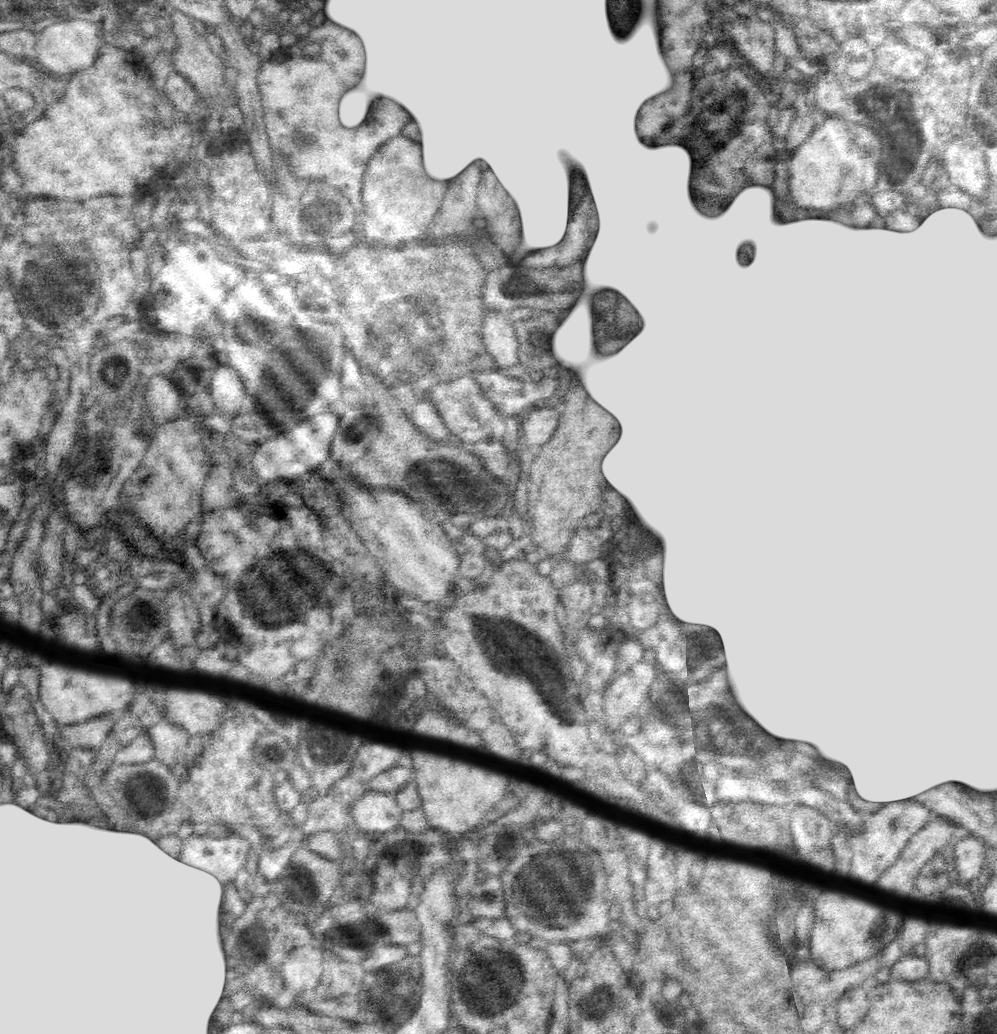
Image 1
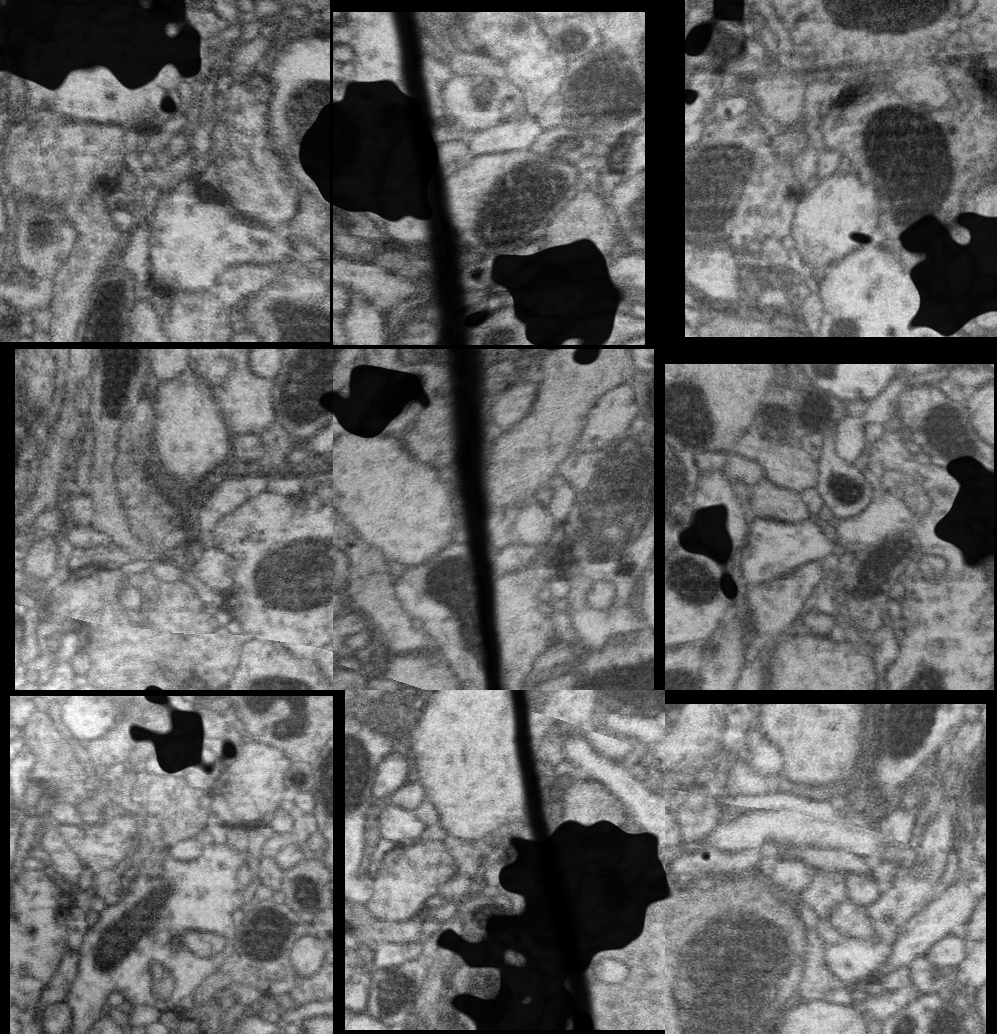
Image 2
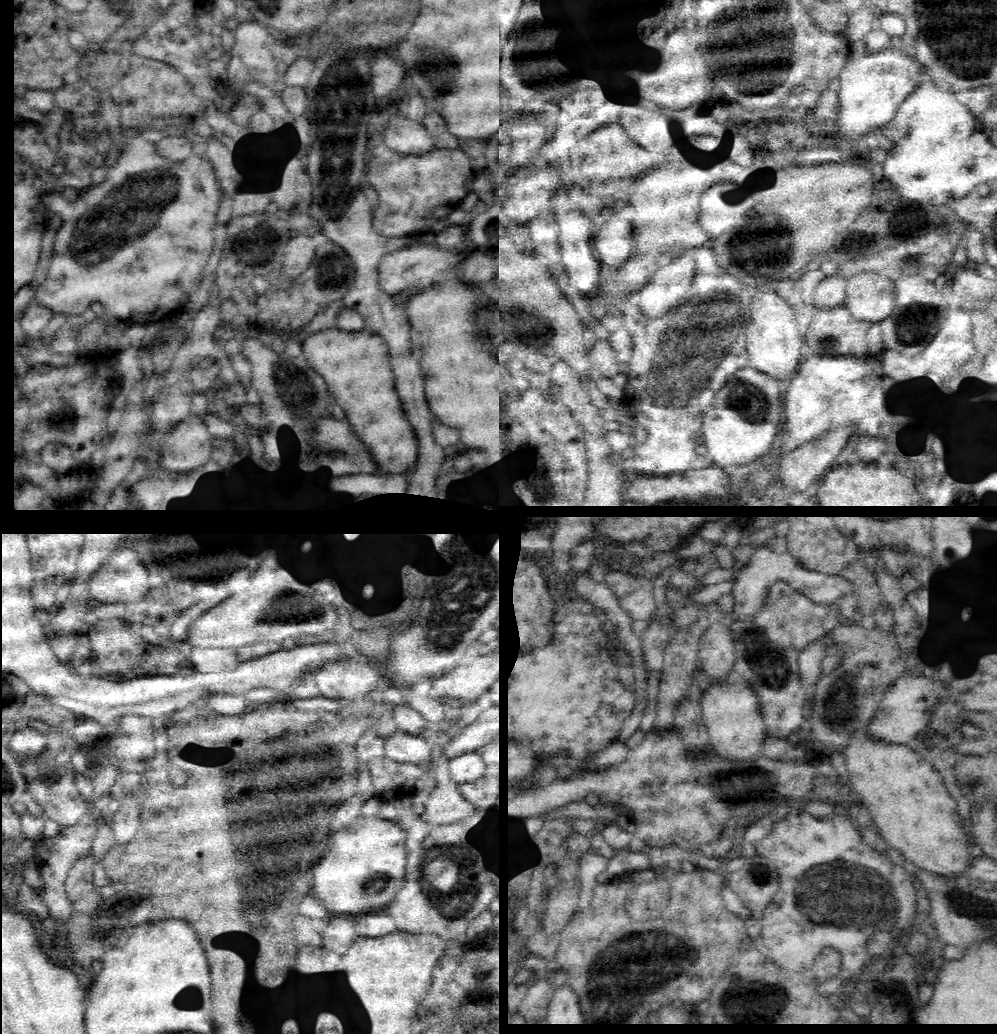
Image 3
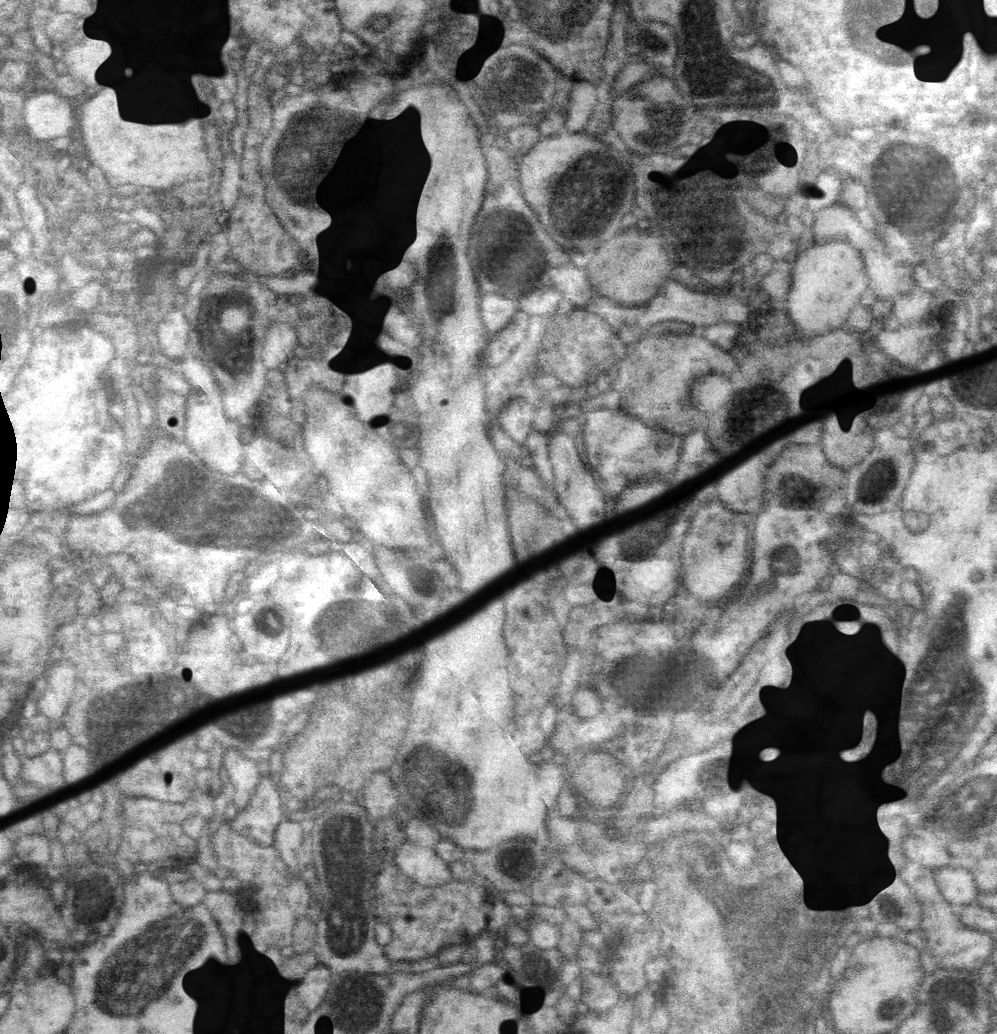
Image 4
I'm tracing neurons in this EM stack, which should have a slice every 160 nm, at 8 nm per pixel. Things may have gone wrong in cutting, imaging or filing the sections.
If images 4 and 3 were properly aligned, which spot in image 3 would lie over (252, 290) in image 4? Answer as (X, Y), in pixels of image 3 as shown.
(800, 595)

